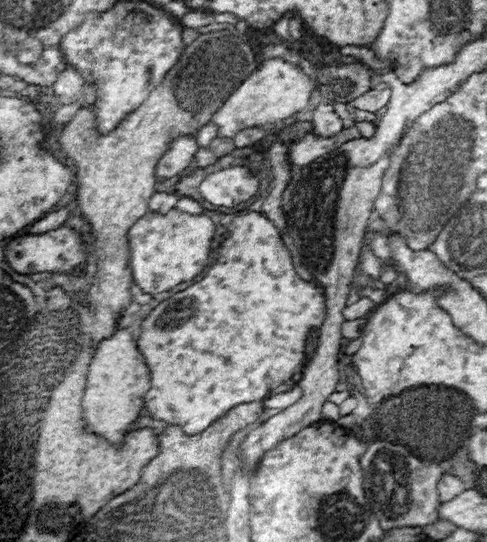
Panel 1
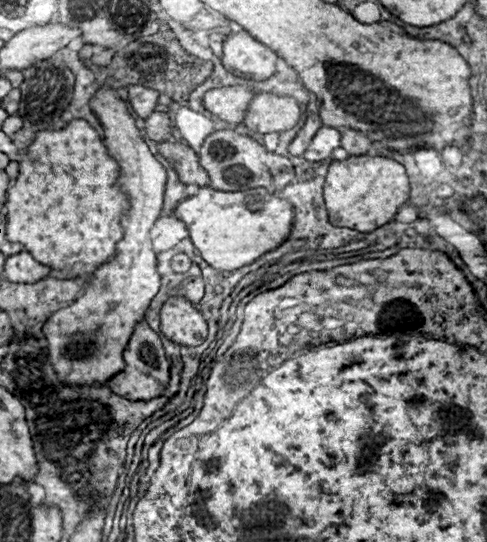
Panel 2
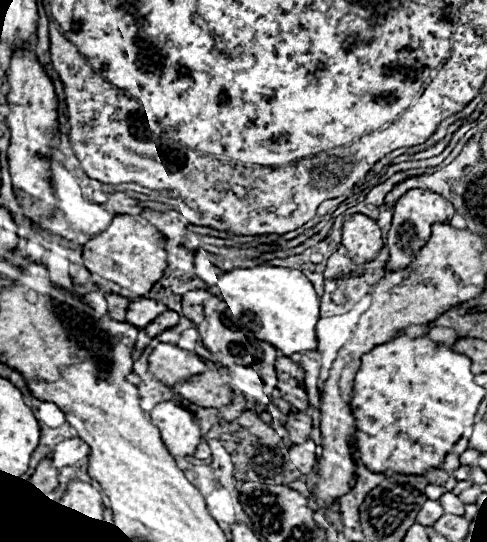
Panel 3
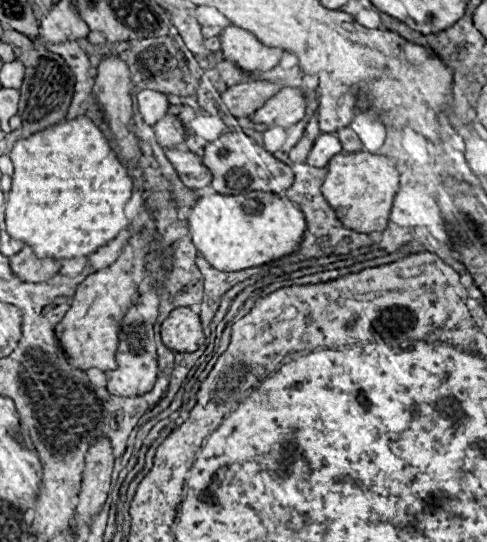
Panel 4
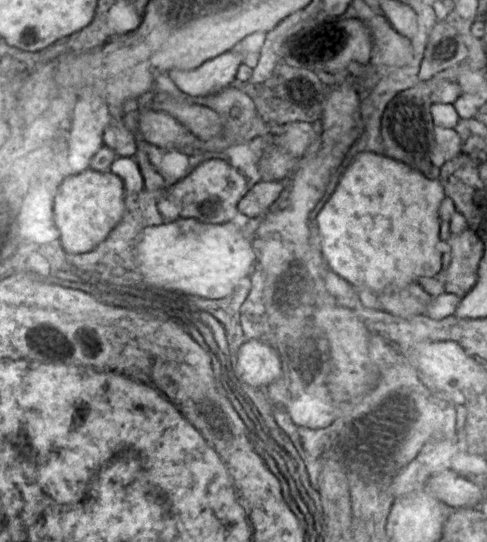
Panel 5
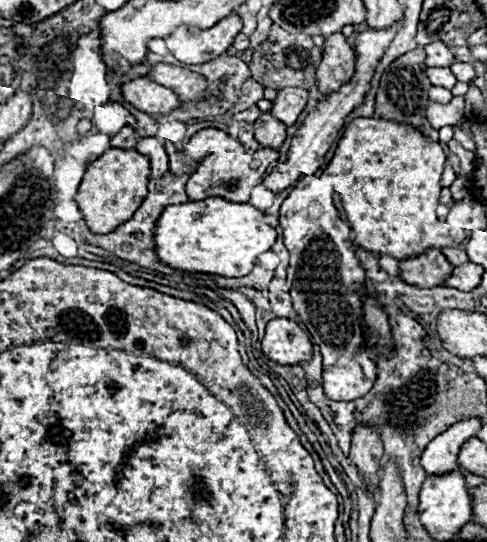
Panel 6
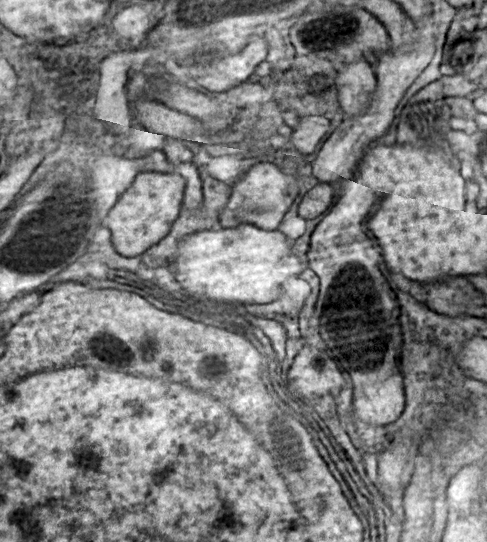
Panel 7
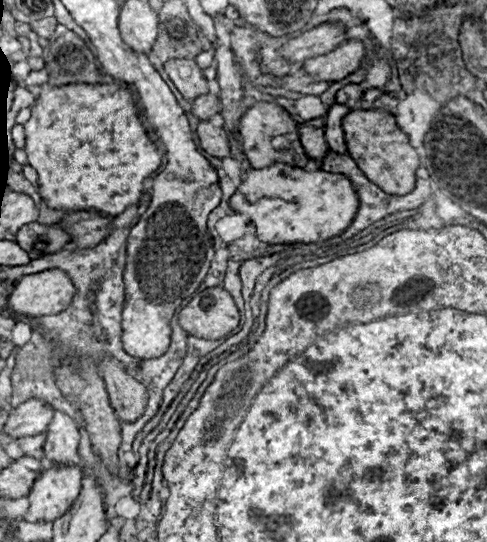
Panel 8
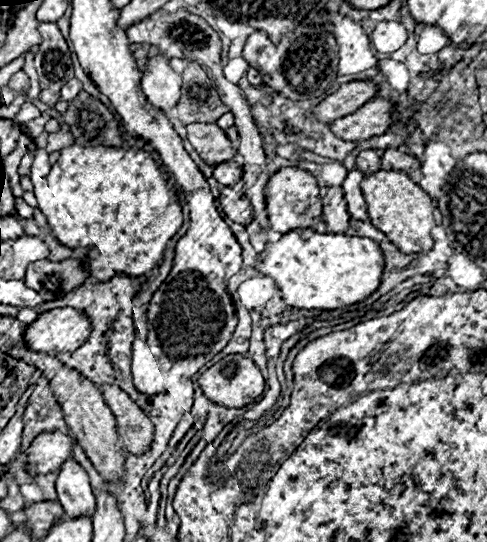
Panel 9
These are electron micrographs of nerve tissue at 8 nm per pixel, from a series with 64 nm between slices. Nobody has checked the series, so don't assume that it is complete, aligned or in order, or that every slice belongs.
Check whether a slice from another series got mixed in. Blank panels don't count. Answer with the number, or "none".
1

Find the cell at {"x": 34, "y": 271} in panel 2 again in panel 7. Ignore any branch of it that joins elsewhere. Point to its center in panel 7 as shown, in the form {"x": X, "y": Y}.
{"x": 449, "y": 297}

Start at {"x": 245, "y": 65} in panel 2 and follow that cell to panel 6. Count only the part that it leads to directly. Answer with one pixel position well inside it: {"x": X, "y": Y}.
{"x": 197, "y": 48}

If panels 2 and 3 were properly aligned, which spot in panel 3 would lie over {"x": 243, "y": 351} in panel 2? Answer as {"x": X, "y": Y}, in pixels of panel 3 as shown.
{"x": 317, "y": 191}

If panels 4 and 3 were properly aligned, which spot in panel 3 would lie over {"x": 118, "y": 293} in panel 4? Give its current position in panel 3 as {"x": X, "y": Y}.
{"x": 405, "y": 294}

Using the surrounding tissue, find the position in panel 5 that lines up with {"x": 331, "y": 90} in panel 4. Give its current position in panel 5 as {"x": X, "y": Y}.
{"x": 124, "y": 112}

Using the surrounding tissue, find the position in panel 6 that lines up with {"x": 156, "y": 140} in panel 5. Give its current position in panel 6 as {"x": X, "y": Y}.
{"x": 155, "y": 110}

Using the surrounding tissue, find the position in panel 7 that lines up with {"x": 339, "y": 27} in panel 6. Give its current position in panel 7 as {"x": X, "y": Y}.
{"x": 364, "y": 56}

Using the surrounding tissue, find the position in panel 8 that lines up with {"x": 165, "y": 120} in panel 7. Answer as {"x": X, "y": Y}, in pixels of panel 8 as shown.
{"x": 326, "y": 65}

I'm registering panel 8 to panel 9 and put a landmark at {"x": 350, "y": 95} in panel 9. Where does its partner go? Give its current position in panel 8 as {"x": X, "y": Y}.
{"x": 331, "y": 32}

